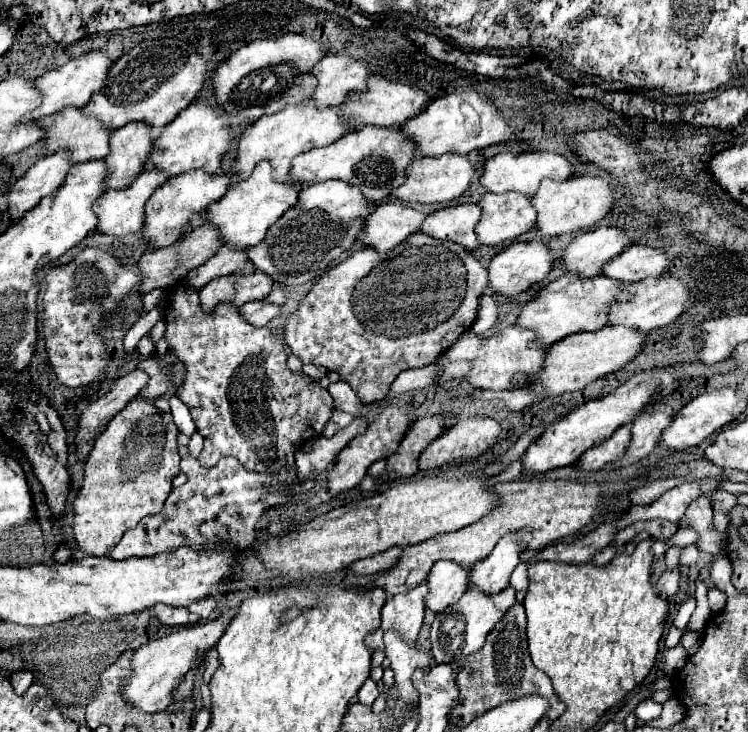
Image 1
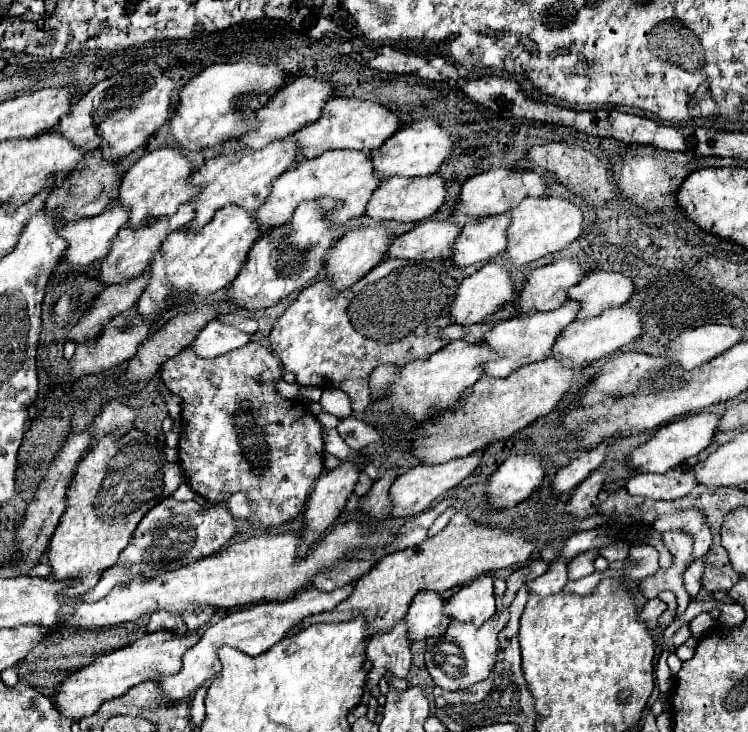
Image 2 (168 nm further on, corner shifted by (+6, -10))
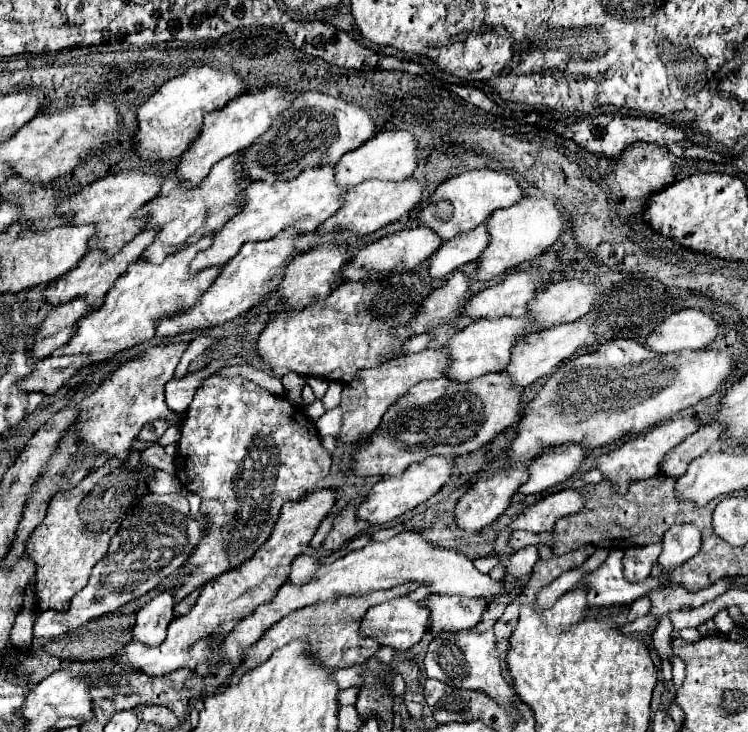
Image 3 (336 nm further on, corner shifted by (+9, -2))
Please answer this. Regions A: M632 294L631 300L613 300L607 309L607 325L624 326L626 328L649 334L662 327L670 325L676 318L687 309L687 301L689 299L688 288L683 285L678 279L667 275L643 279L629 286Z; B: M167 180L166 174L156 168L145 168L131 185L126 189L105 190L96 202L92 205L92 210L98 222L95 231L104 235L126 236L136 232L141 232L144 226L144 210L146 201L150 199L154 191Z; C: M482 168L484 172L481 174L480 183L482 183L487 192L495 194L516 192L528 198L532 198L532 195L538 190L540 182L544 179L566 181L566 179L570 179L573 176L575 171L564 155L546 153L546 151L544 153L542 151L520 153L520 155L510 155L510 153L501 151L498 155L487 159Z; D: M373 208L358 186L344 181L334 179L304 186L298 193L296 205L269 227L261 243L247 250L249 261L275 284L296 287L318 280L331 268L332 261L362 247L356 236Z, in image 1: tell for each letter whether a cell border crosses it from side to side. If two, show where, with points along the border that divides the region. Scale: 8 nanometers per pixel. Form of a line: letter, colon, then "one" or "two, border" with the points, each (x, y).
A: one
B: one
C: one
D: one

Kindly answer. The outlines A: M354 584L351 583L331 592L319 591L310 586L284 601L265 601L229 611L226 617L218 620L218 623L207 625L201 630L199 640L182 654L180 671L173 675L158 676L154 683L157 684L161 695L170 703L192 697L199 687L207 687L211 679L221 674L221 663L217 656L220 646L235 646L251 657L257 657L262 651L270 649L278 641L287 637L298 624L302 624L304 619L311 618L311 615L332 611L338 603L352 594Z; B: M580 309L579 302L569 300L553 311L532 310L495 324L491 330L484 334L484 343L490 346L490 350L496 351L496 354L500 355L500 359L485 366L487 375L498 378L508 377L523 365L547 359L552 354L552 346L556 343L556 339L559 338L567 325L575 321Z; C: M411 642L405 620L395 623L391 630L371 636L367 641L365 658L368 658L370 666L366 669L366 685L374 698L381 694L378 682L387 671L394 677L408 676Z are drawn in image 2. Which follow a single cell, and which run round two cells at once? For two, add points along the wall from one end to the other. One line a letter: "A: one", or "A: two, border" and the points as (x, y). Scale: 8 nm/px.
A: one
B: one
C: one

